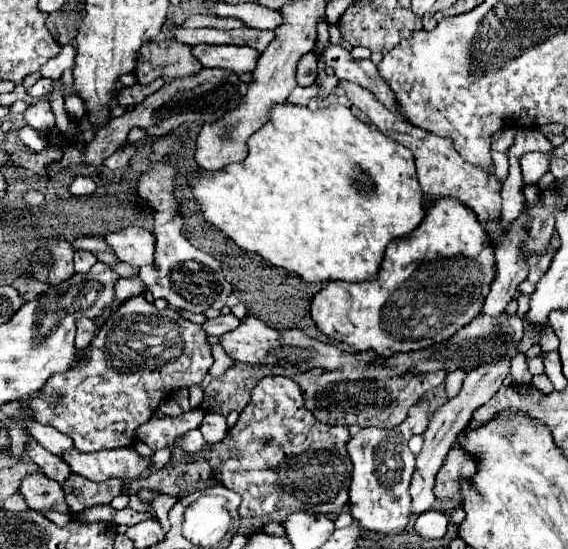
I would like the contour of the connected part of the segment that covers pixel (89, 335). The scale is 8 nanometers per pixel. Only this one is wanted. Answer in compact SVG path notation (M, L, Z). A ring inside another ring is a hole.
M86 317L78 319L78 323L76 323L76 349L86 349L90 345L90 341L94 339L96 329L98 327L94 325L92 319L86 319Z

